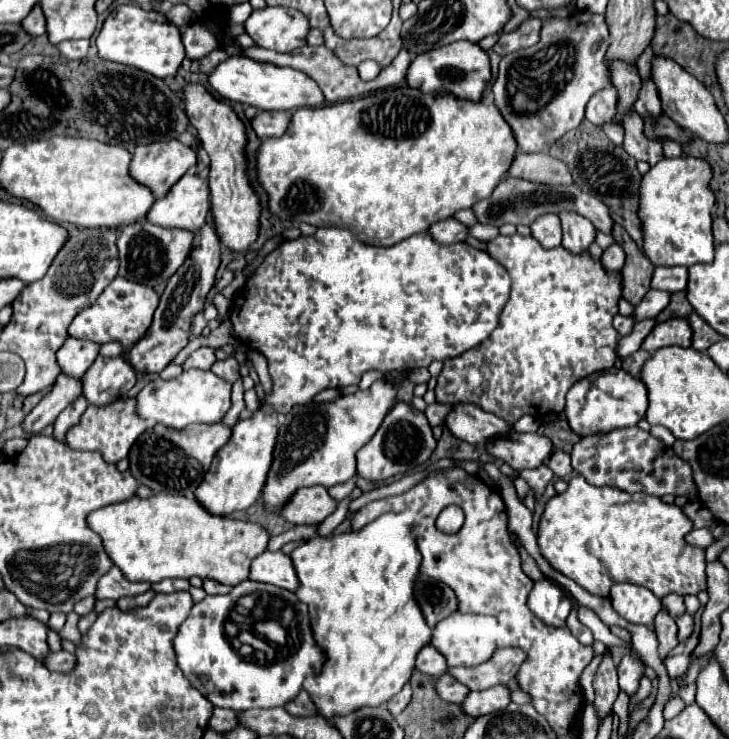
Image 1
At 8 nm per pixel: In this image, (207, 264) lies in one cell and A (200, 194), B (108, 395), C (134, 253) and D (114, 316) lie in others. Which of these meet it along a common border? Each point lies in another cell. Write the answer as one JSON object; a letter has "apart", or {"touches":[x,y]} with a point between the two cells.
{"A":{"touches":[201,225]},"B":{"touches":[129,363]},"C":{"touches":[185,259]},"D":{"touches":[151,321]}}

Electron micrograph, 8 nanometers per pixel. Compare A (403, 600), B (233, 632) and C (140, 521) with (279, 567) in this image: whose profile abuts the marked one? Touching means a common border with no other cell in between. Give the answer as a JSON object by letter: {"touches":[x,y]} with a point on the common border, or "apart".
{"A":{"touches":[295,572]},"B":{"touches":[272,584]},"C":{"touches":[251,563]}}

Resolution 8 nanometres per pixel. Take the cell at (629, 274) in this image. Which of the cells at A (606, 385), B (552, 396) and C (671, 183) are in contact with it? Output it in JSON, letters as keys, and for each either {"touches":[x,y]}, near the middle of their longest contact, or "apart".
{"A":"apart","B":{"touches":[620,284]},"C":{"touches":[647,258]}}

